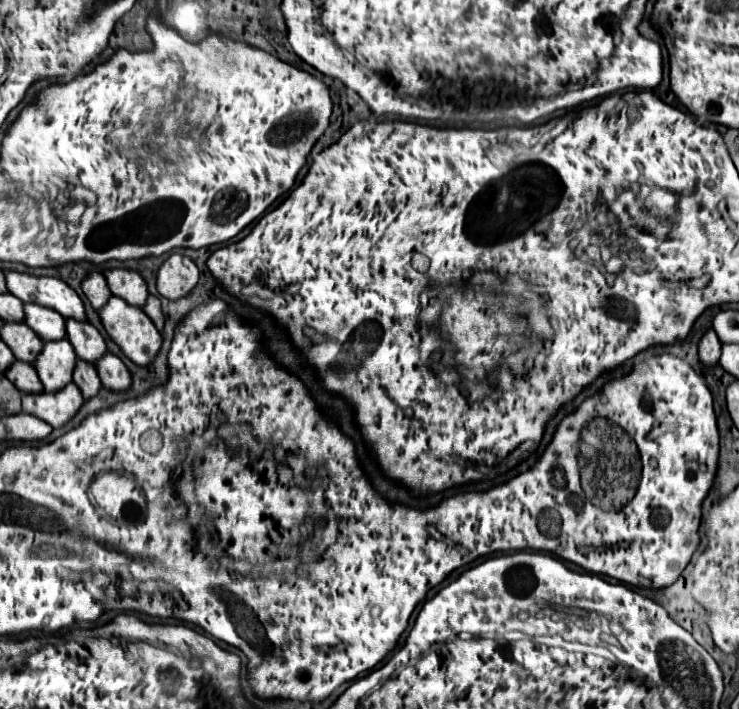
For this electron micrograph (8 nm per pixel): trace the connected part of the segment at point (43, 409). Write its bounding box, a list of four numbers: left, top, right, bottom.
[22,382,84,428]

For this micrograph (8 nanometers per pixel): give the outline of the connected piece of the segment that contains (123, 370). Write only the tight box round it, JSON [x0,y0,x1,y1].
[96,352,132,392]

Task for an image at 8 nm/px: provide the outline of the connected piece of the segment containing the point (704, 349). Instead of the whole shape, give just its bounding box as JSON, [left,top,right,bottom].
[698,330,720,366]

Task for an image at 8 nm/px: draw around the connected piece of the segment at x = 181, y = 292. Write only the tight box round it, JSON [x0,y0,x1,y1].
[158,254,198,300]

